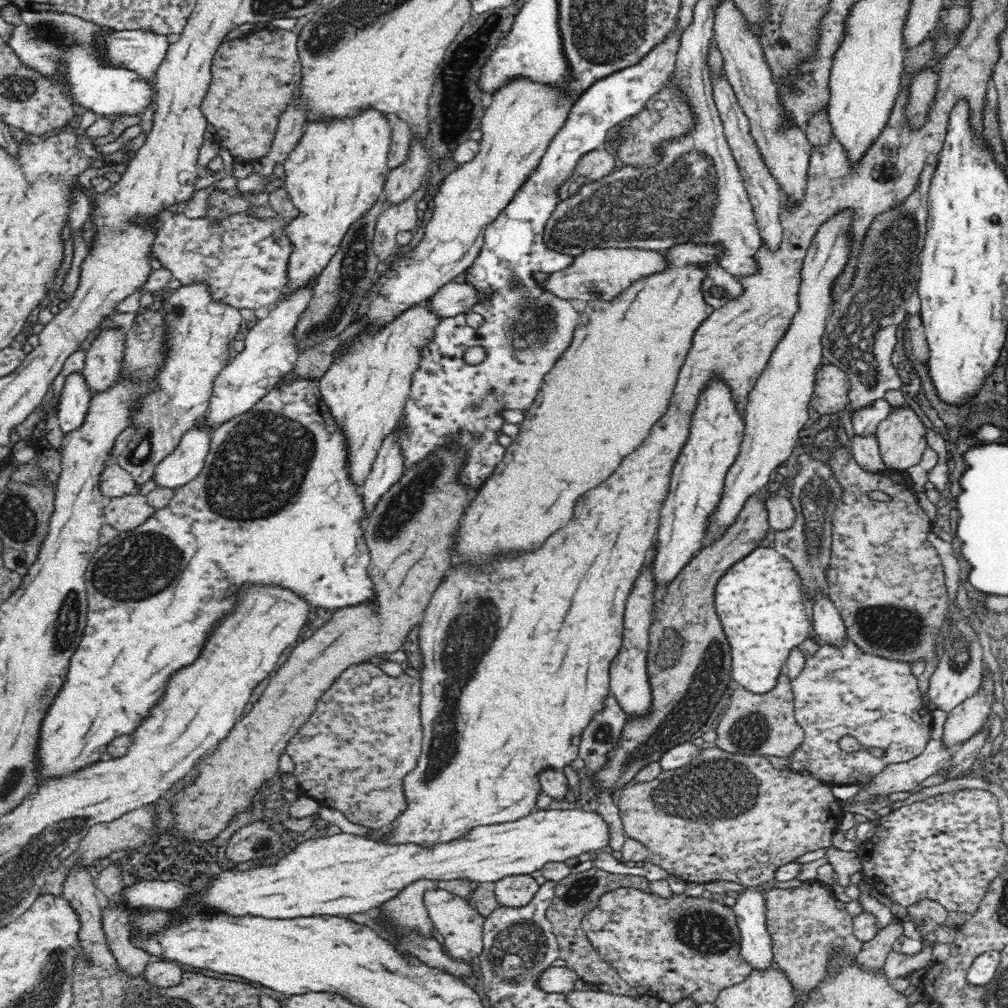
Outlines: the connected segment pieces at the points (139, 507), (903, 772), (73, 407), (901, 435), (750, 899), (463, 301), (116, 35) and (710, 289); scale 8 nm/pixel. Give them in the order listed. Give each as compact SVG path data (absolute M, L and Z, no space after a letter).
M130 493L114 499L107 499L104 520L119 532L129 531L138 528L138 525L150 518L155 510L156 508L147 503L144 495Z
M942 738L930 739L926 749L918 757L907 762L900 762L899 764L888 764L886 769L876 776L869 784L866 784L866 790L860 792L853 798L854 806L844 806L842 802L843 811L845 813L854 813L854 815L862 815L871 807L866 802L874 796L886 796L896 792L909 792L918 787L929 776L936 774L937 770L947 768L953 758L954 749L946 745Z
M82 373L67 377L57 410L58 423L64 435L81 428L92 398Z
M908 404L892 406L890 414L882 422L878 422L875 432L881 457L887 468L896 468L906 472L912 465L918 464L923 452L928 447L927 430L928 428L924 426L920 416Z
M746 889L738 892L740 895L735 898L735 903L732 906L732 910L735 912L737 925L741 932L741 955L753 966L753 968L759 968L760 970L766 970L772 966L772 939L766 931L766 905L765 896L757 891Z
M450 282L440 287L438 293L425 303L426 309L440 318L463 316L477 303L477 291L470 284Z
M153 30L114 31L105 36L105 56L116 67L129 68L150 80L164 60L172 37Z
M717 264L710 266L708 273L710 274L701 287L702 293L706 296L706 302L710 306L720 308L744 292L742 286L738 284L738 280L734 276L730 276L721 266L717 266Z

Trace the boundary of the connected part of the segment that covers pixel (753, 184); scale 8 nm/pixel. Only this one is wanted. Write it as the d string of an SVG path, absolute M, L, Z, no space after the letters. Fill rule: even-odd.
M712 79L713 99L715 100L719 117L722 121L723 131L727 138L727 143L734 155L738 170L742 175L742 180L752 207L752 212L756 216L756 224L758 224L758 232L762 242L770 248L776 250L780 246L782 240L782 224L780 224L780 212L782 212L782 194L776 179L772 177L766 163L762 161L762 155L758 151L758 145L754 143L750 134L750 123L746 113L742 111L742 107L738 104L735 92L727 79Z

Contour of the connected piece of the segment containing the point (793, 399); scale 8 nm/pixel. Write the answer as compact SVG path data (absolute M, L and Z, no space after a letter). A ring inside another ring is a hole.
M844 208L834 218L826 220L826 224L822 224L818 228L818 234L814 236L812 246L808 248L806 260L802 264L802 284L800 284L800 294L798 294L800 308L794 314L794 320L792 320L792 324L786 332L786 336L774 348L774 354L772 354L766 370L762 372L762 376L758 378L758 382L754 386L754 390L748 396L748 404L742 412L745 429L738 456L734 458L734 462L726 472L722 498L720 498L716 510L706 520L706 542L700 548L707 547L710 543L720 540L732 524L736 522L744 503L756 492L763 492L772 486L768 479L770 474L774 472L776 466L782 464L792 454L792 450L796 446L796 440L798 440L798 432L804 428L804 423L808 420L808 405L813 396L813 386L817 370L820 367L818 365L821 360L820 338L822 338L822 332L825 332L828 316L832 314L832 304L834 304L832 302L832 286L834 286L834 280L844 272L844 268L848 264L848 258L850 258L850 250L852 250L852 242L848 238L850 224L852 224L852 214L854 214L852 210Z

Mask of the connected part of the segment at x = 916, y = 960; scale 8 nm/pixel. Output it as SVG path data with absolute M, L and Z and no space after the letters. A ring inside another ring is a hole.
M923 945L923 949L918 954L900 954L895 950L890 951L882 969L892 982L898 976L908 977L912 972L924 970L933 961L930 947Z

